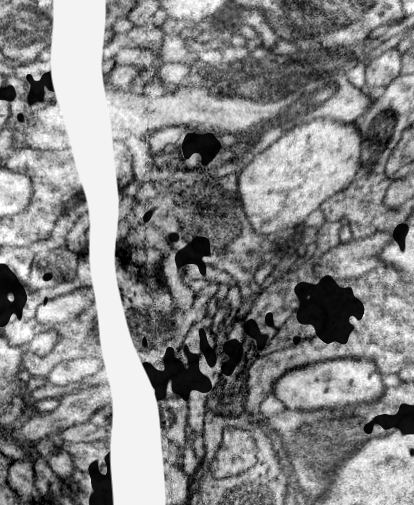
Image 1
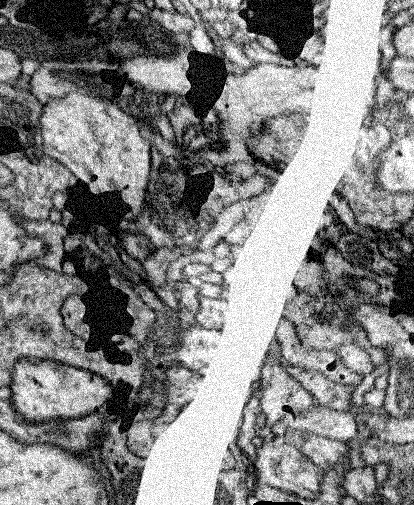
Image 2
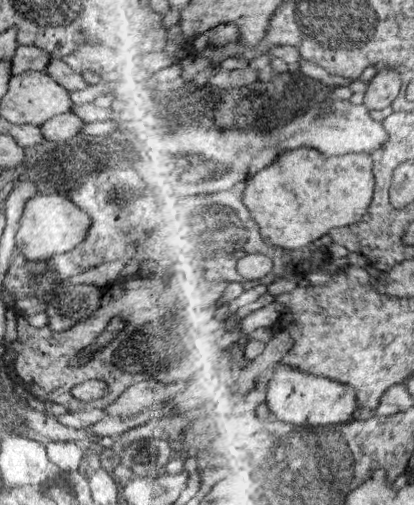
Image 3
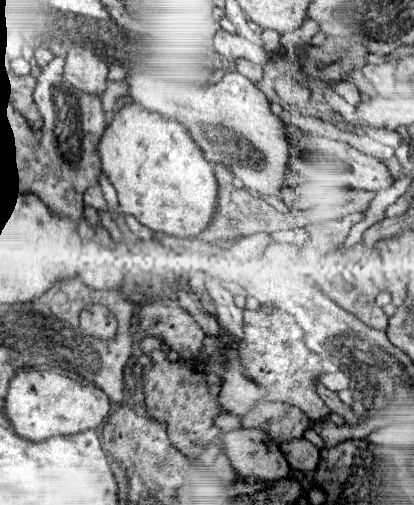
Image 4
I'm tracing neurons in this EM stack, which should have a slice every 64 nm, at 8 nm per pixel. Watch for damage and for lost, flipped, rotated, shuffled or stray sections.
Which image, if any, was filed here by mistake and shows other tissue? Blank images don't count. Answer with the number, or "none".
none

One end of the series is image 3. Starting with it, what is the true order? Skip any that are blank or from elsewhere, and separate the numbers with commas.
3, 1, 2, 4

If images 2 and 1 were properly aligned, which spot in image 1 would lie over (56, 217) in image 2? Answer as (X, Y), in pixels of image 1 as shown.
(345, 232)

